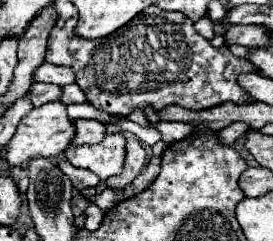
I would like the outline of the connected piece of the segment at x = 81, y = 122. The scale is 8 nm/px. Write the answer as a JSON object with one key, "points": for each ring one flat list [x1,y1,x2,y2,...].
{"points":[[76,119,74,121,76,133,72,139,72,145,90,145,98,143,102,135,106,135,106,129,100,121,88,121,88,119]]}

